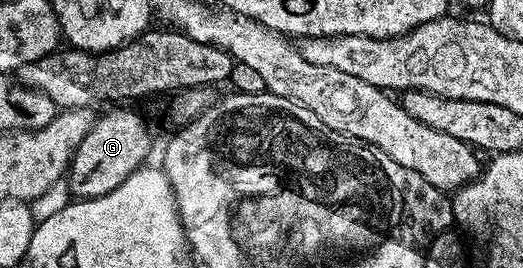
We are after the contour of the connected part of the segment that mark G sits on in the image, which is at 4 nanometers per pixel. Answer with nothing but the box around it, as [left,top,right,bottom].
[65,108,151,199]

